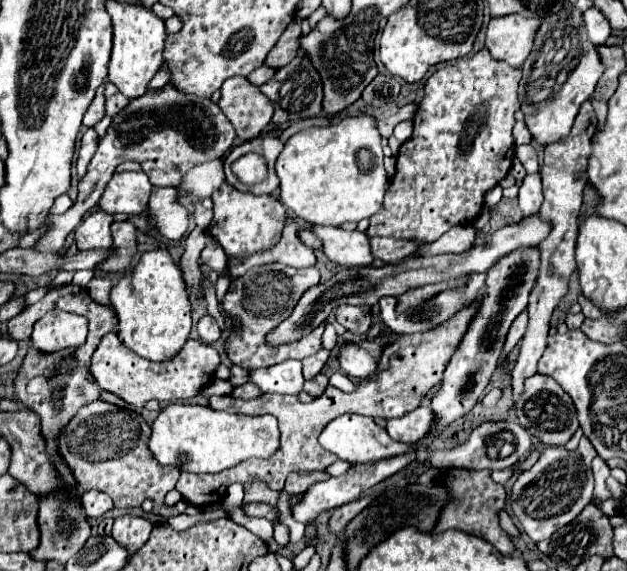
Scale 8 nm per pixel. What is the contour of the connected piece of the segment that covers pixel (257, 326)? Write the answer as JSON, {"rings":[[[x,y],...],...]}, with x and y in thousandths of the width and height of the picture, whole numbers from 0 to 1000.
{"rings":[[[447,461],[405,468],[389,485],[370,489],[367,506],[364,506],[364,513],[354,527],[354,538],[364,552],[373,552],[386,562],[386,580],[383,583],[370,580],[364,597],[360,597],[360,615],[364,615],[367,632],[373,639],[383,639],[383,643],[431,643],[431,639],[456,632],[456,629],[488,629],[488,625],[501,622],[504,615],[510,615],[514,611],[510,590],[517,581],[518,566],[478,594],[475,601],[427,608],[424,597],[421,597],[424,583],[434,573],[440,573],[450,559],[456,559],[456,552],[463,552],[463,541],[469,541],[469,534],[475,531],[482,513],[491,503],[507,499],[507,492],[510,492],[510,475],[504,468],[475,475],[475,471],[447,464]]]}

